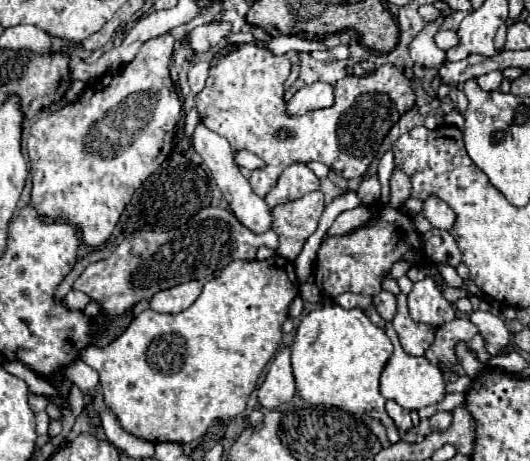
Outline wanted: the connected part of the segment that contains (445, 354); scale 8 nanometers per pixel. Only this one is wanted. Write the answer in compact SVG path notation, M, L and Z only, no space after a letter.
M455 318L449 324L435 328L435 342L425 352L425 358L431 364L439 366L443 372L451 372L453 366L459 364L455 346L461 342L469 344L475 334L477 334L477 326L471 324L471 320Z

